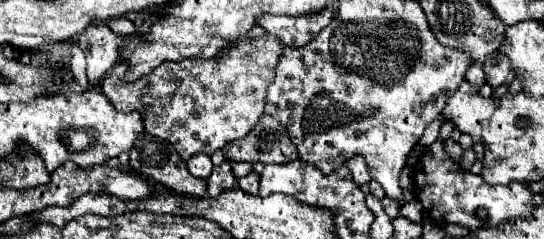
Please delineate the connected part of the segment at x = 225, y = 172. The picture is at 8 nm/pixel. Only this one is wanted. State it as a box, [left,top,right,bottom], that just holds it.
[207,160,235,196]

